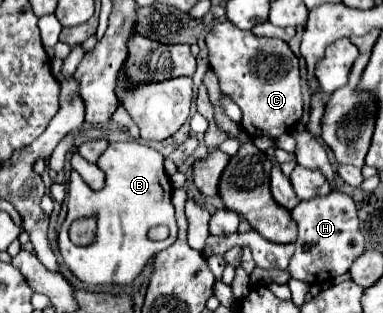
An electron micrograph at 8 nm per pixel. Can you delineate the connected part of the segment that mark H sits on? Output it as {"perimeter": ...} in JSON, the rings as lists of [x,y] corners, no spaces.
{"perimeter":[[[330,191],[328,195],[298,203],[290,215],[298,225],[298,237],[294,241],[296,251],[288,265],[290,277],[308,285],[322,285],[336,275],[348,273],[354,259],[362,255],[364,235],[360,233],[360,219],[350,195],[342,191]]]}

